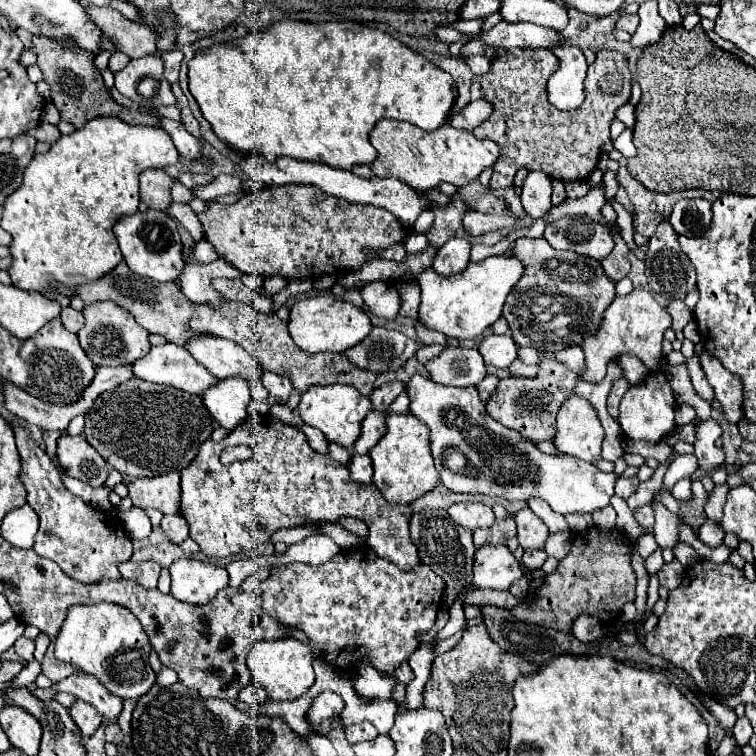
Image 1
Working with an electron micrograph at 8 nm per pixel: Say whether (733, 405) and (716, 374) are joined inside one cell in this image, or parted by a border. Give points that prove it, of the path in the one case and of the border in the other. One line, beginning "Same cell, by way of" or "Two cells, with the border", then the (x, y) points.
Same cell, by way of (735, 402)

